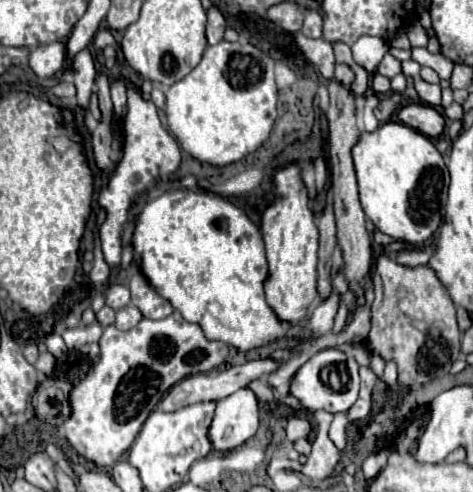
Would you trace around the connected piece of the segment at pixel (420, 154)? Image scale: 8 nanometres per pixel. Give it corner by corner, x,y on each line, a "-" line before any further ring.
388,120
374,132
360,132
352,158
364,214
378,230
414,244
434,236
442,224
450,174
442,154
428,136
402,122

